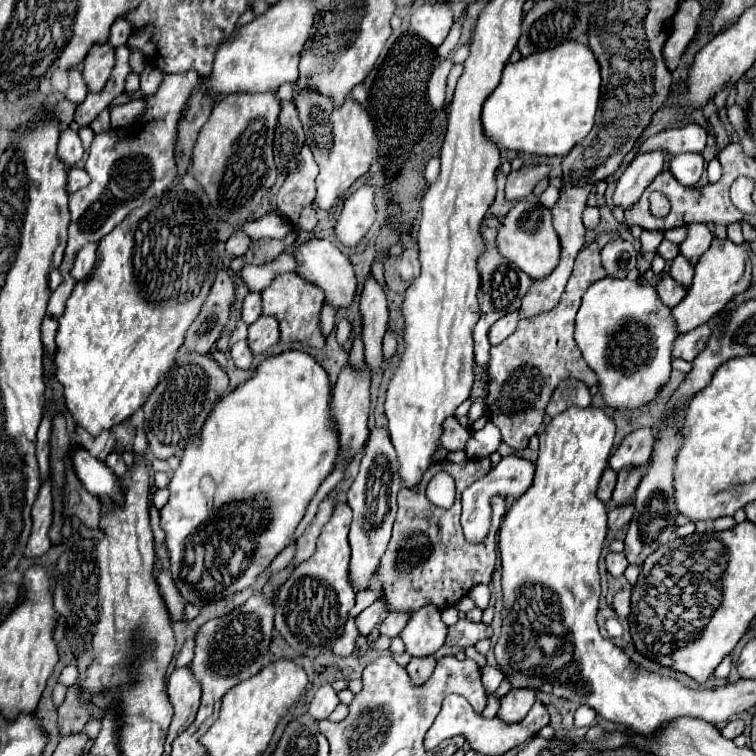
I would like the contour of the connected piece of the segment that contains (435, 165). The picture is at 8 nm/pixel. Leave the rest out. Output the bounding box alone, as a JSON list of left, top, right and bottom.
[424,157,440,185]

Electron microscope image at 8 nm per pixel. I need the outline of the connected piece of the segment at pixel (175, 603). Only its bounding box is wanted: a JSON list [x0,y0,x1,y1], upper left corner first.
[158,568,184,622]

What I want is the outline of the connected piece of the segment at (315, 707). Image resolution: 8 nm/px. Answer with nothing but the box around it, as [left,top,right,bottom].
[308,684,340,720]

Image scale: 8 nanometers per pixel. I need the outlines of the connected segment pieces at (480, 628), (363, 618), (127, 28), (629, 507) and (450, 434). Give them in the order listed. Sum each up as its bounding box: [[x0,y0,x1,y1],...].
[[446,618,492,648],[356,600,386,636],[108,18,132,48],[608,500,634,530],[440,416,472,452]]

